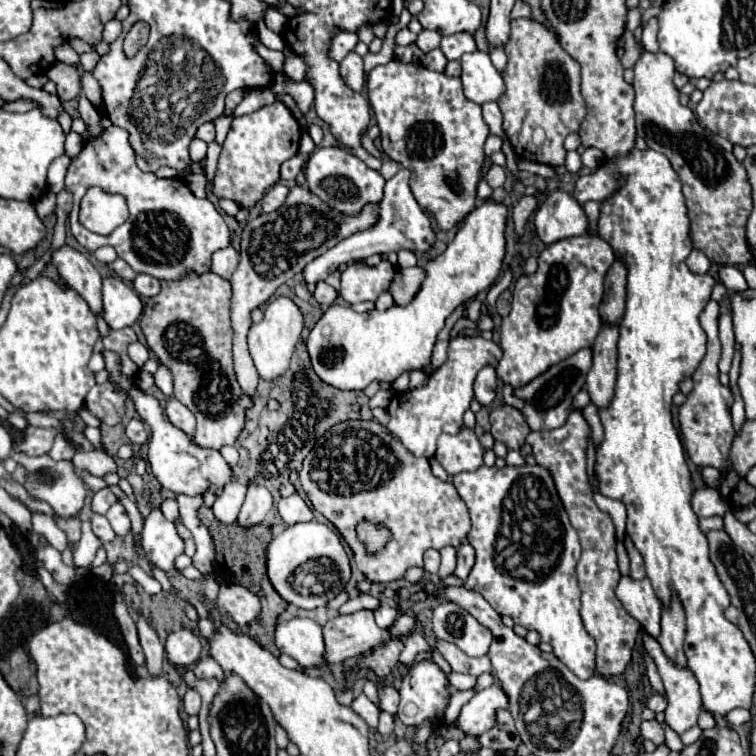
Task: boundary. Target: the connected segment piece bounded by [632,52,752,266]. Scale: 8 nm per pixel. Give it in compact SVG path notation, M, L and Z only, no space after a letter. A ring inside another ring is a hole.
M644 52L640 56L640 60L636 62L636 66L634 66L636 76L634 76L634 84L632 84L634 92L636 92L636 102L634 102L636 134L646 140L648 148L662 152L670 160L672 168L678 172L680 180L682 180L682 192L686 198L686 206L688 206L690 236L692 236L694 248L704 252L718 266L748 264L752 260L752 252L746 244L746 222L752 212L752 188L750 188L746 170L736 158L724 158L724 150L720 148L720 144L716 144L712 140L712 134L698 124L696 114L688 106L680 104L680 92L672 84L674 72L676 72L674 62L664 52L656 52L656 54Z

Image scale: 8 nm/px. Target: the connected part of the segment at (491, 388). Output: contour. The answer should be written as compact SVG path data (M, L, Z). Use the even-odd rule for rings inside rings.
M484 366L474 382L474 396L476 400L486 406L494 400L496 396L496 388L498 388L498 376L496 376L496 368L494 366Z

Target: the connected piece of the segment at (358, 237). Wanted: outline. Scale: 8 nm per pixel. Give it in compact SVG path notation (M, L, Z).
M400 168L396 176L386 180L384 188L384 198L380 202L380 220L376 226L364 232L356 232L350 238L342 240L334 248L326 250L322 256L312 260L304 270L302 270L302 280L306 284L318 284L320 280L326 280L334 270L338 270L340 264L346 264L350 260L362 260L372 254L390 254L398 250L412 250L412 252L422 252L426 254L434 242L436 234L432 228L432 220L424 212L424 208L416 202L412 190L410 190L410 172L406 168Z

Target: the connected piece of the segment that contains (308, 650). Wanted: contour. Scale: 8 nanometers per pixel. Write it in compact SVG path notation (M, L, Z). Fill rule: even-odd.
M310 618L278 622L274 642L282 654L292 656L302 668L314 668L324 658L322 628Z

